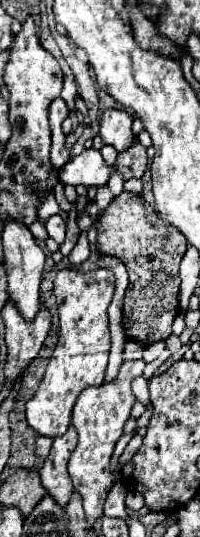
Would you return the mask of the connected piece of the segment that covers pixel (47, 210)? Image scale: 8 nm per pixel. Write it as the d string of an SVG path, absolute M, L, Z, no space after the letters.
M50 191L49 194L47 194L47 198L45 198L45 202L43 202L39 208L38 217L43 224L45 224L46 219L57 214L59 210L59 205L57 204L52 191Z

